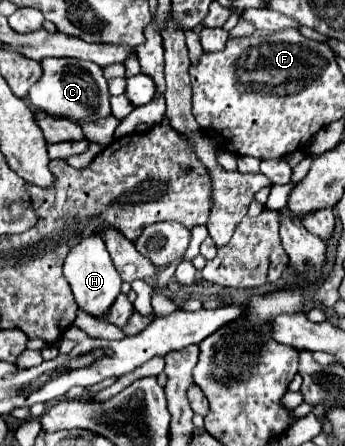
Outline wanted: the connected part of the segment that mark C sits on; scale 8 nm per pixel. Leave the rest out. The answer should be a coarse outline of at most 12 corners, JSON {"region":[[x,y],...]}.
{"region":[[44,58],[36,110],[74,124],[112,116],[94,62]]}

